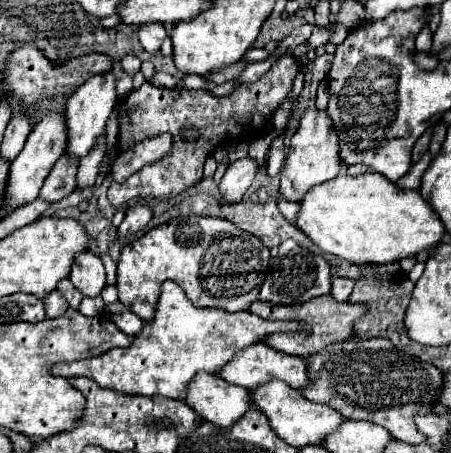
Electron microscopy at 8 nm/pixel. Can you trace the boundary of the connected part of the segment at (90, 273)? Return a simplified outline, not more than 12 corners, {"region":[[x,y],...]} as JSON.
{"region":[[76,254],[70,280],[84,296],[106,286],[100,256]]}

